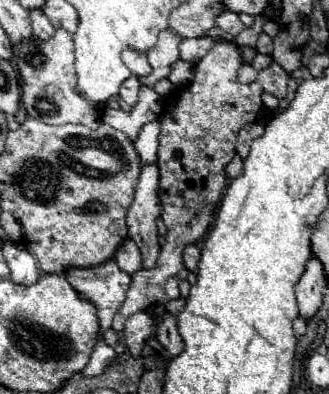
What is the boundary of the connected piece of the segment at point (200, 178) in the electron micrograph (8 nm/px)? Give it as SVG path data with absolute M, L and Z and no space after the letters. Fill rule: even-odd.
M217 40L211 52L197 62L195 78L183 94L185 100L175 100L175 104L167 106L161 122L161 138L157 160L161 164L161 204L163 204L163 222L167 226L165 246L159 252L157 264L151 270L137 270L133 274L133 284L127 292L127 300L121 310L113 318L113 330L119 336L115 346L117 354L127 350L123 326L125 320L149 308L151 304L163 302L165 298L165 282L171 276L177 276L183 268L183 250L189 244L197 244L209 230L215 210L223 198L223 192L229 184L225 174L225 166L233 160L237 148L239 130L245 124L253 124L259 118L259 110L263 108L263 88L261 84L241 84L237 80L237 70L241 68L239 50L233 44Z

